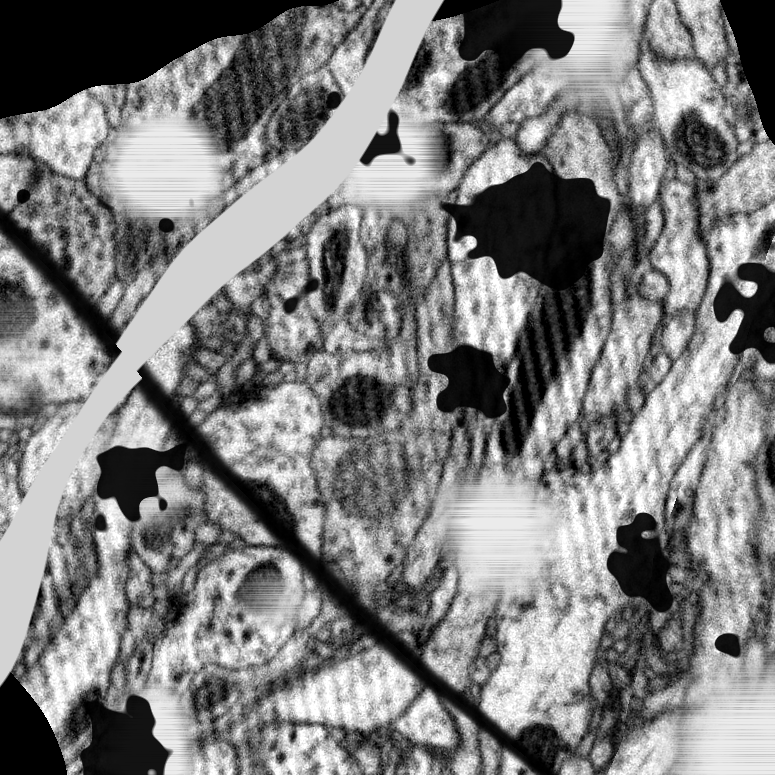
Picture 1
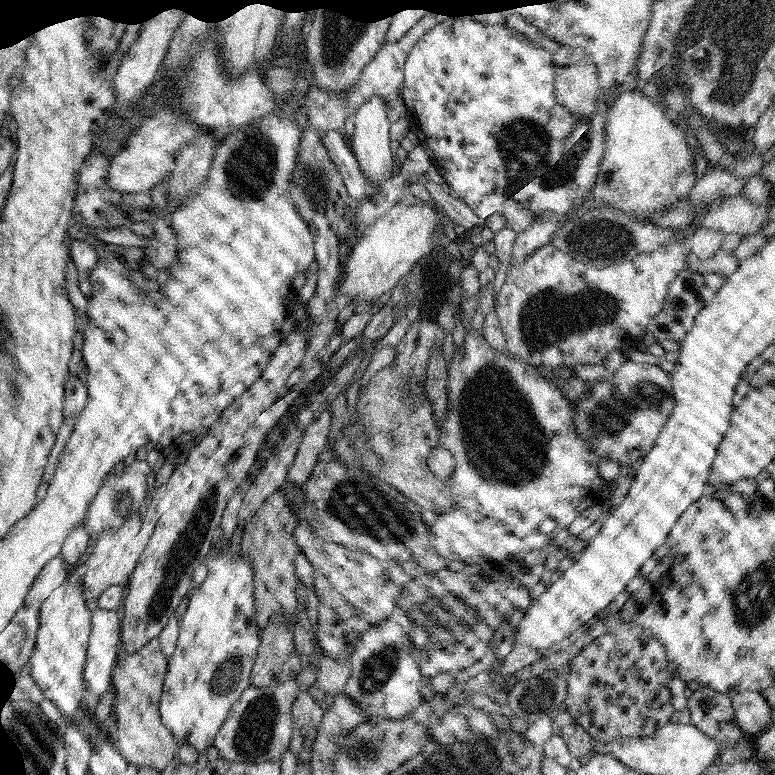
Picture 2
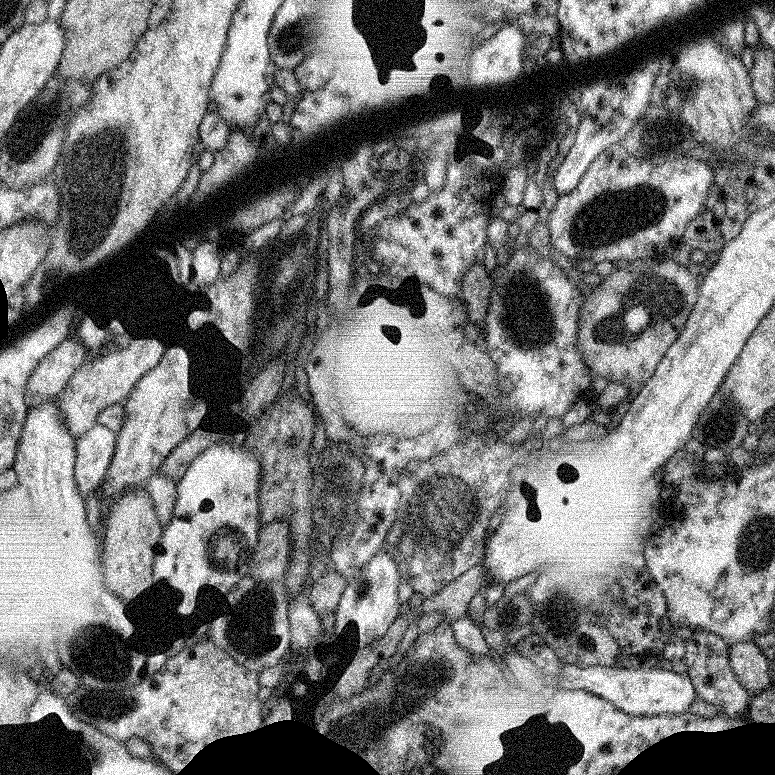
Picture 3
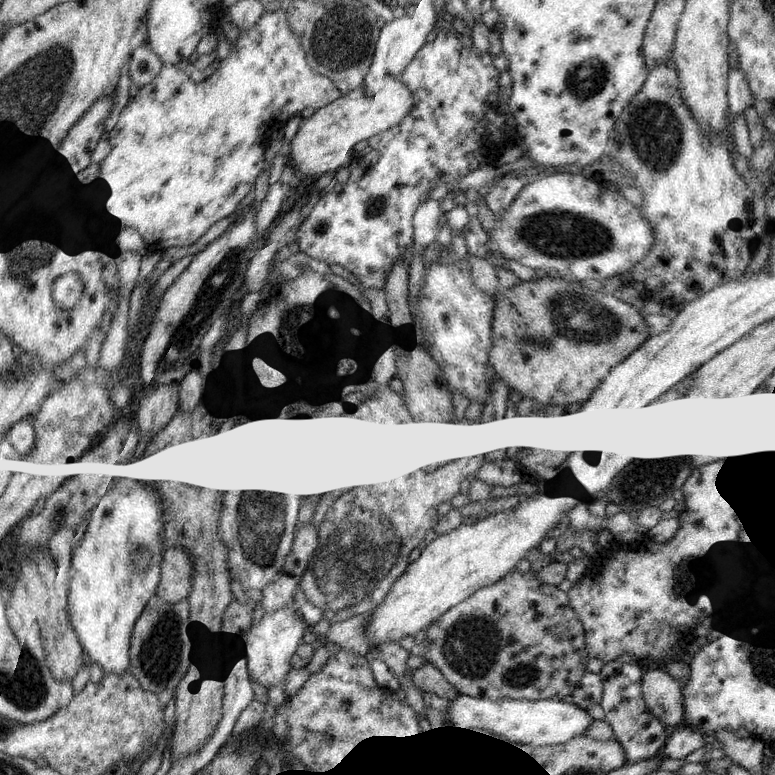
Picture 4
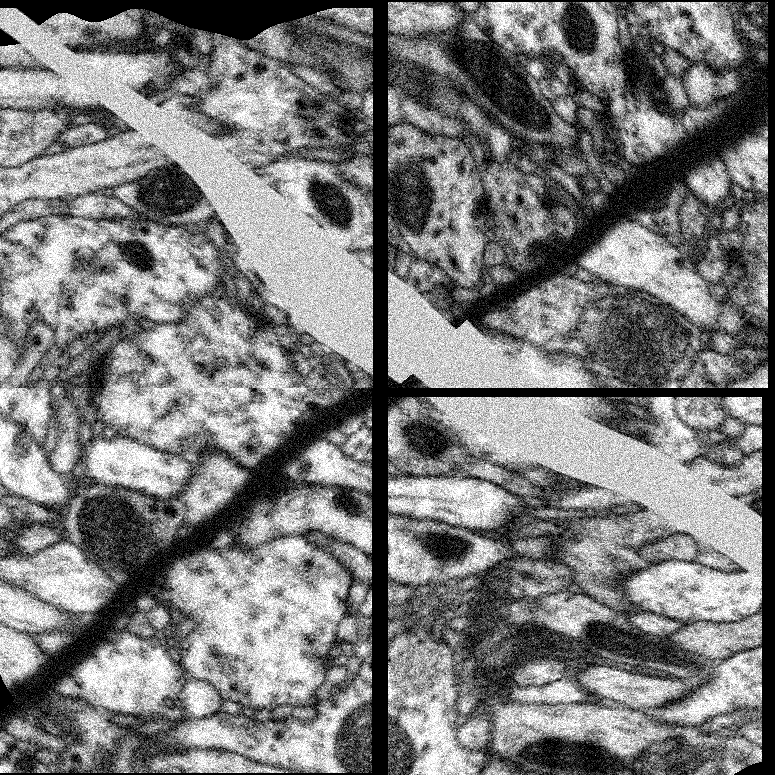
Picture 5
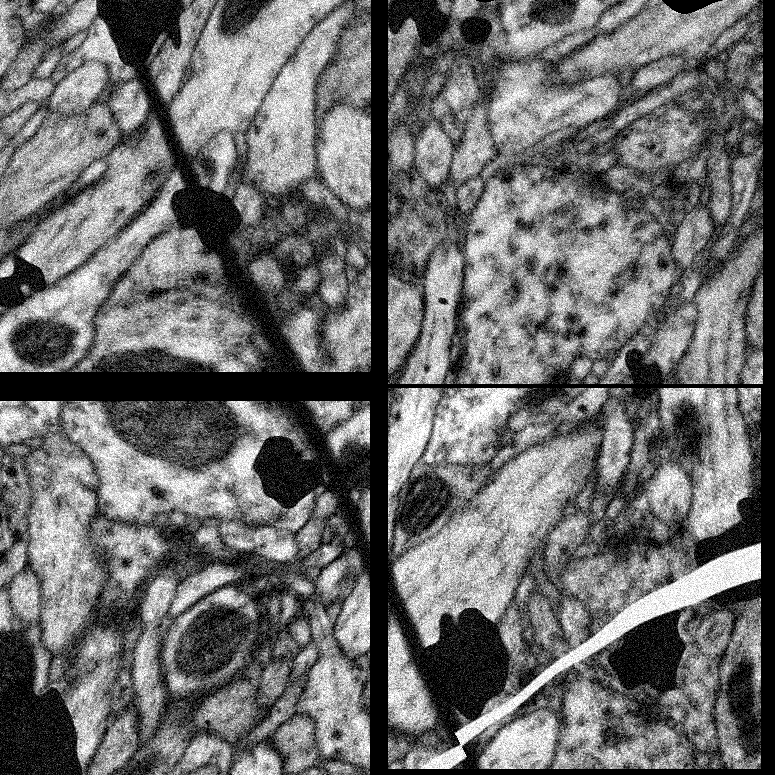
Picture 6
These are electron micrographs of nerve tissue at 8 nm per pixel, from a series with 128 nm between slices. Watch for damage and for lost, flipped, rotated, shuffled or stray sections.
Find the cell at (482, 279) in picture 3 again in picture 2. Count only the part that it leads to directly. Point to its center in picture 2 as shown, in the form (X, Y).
(436, 385)

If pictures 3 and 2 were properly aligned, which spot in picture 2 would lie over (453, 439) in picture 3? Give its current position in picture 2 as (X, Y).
(443, 561)

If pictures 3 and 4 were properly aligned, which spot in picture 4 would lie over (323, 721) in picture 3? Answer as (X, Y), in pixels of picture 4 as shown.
(221, 732)

